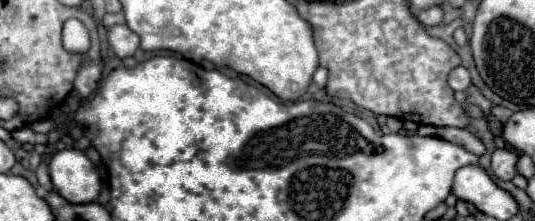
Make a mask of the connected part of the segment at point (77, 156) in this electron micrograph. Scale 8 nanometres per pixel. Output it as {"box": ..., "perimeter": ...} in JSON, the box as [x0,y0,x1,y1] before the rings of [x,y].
{"box":[48,152,100,202],"perimeter":[[[56,152],[48,164],[48,172],[56,192],[60,192],[60,196],[64,196],[68,202],[96,202],[100,194],[100,176],[96,172],[96,166],[88,160],[84,152]]]}

